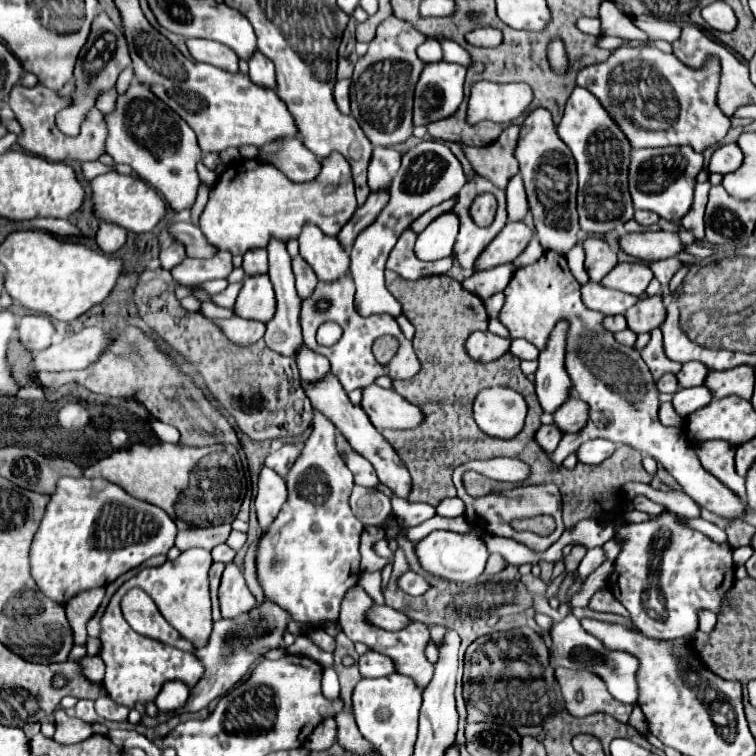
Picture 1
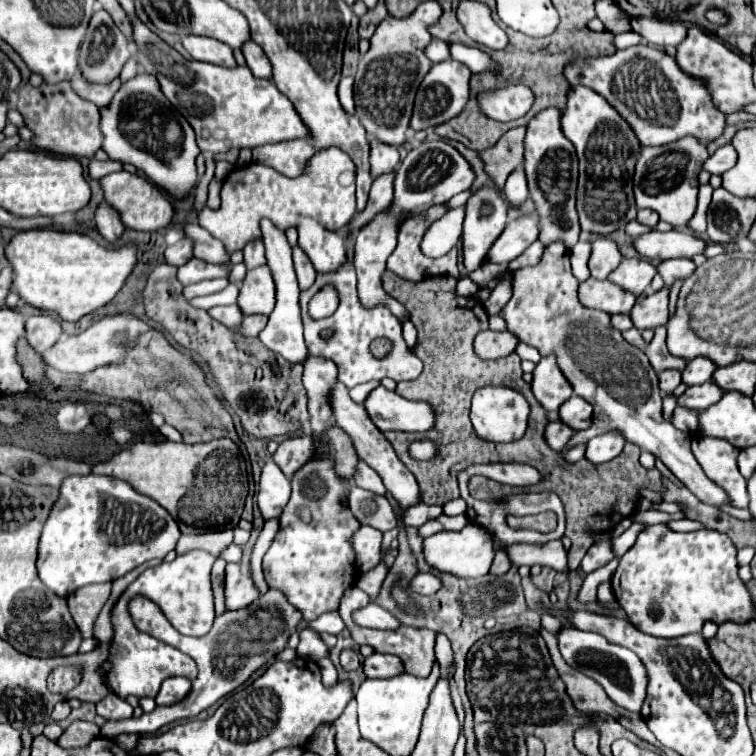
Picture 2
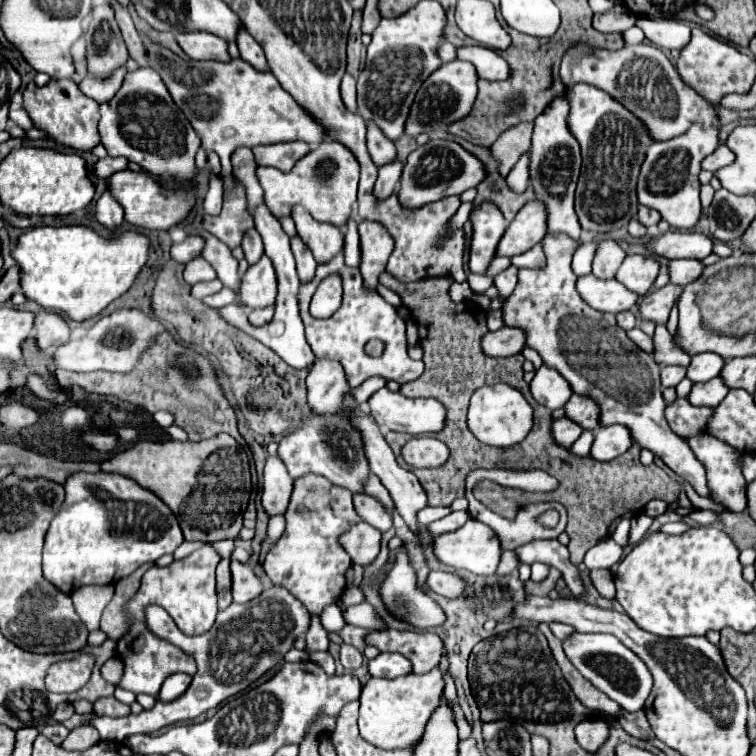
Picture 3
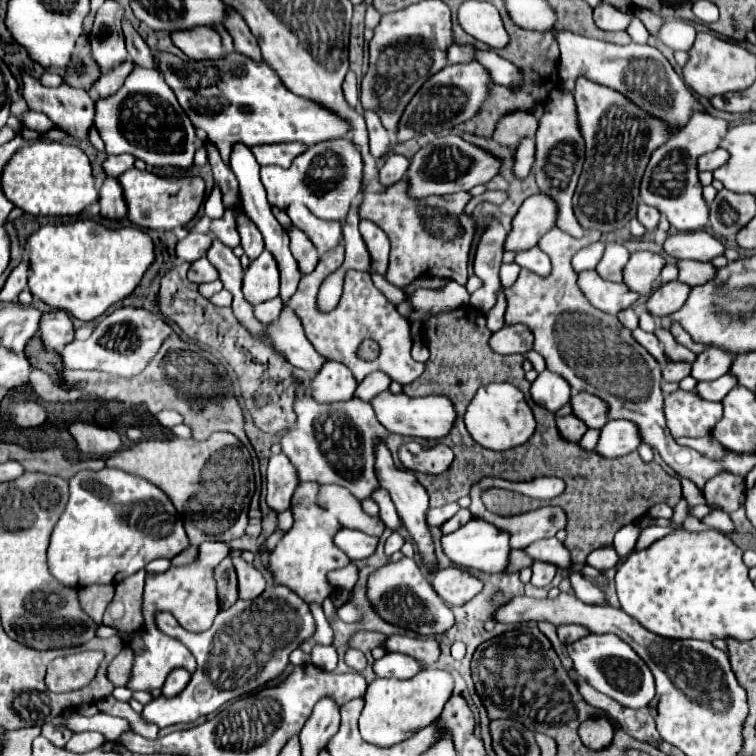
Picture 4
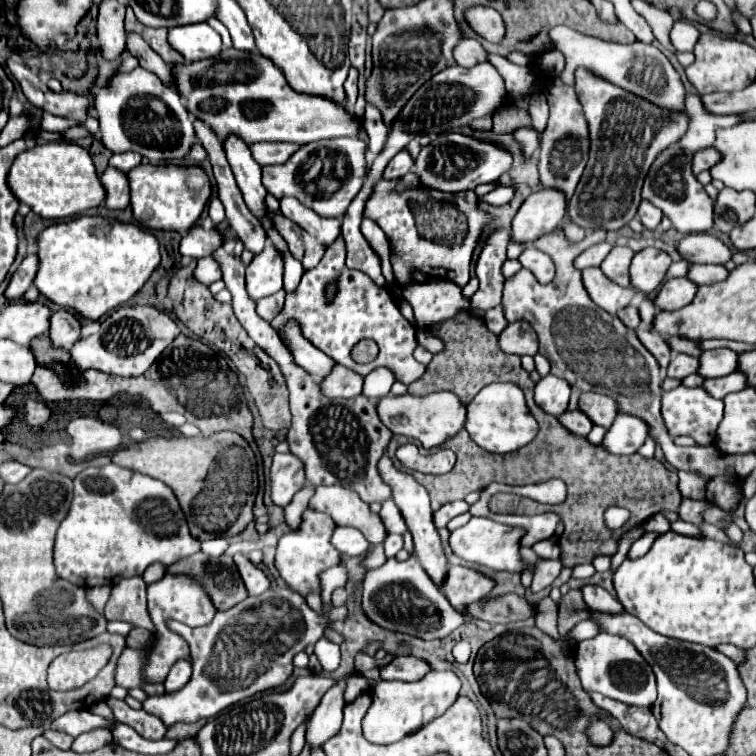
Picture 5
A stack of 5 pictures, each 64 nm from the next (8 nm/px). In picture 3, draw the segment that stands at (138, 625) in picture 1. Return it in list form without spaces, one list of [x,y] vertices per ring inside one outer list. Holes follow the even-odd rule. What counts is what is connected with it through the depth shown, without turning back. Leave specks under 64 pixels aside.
[[[272,586],[264,590],[252,602],[230,604],[224,612],[218,612],[214,626],[200,636],[182,634],[174,624],[174,620],[160,606],[150,604],[144,608],[144,614],[146,614],[146,626],[148,630],[152,630],[152,634],[196,656],[198,672],[194,674],[190,688],[174,702],[168,704],[156,702],[152,710],[144,710],[138,716],[134,714],[124,718],[98,716],[96,720],[92,720],[92,726],[98,728],[102,740],[122,742],[134,734],[156,734],[160,728],[170,726],[174,722],[194,720],[202,712],[218,706],[228,696],[234,696],[240,690],[248,688],[268,668],[280,664],[282,656],[292,648],[296,636],[302,636],[310,626],[308,610],[296,598],[292,598],[292,594],[282,586]]]

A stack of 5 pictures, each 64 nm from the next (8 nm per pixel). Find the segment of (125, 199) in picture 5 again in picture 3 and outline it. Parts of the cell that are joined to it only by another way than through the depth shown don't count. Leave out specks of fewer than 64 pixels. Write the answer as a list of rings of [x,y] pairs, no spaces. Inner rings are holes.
[[[106,190],[100,200],[96,202],[96,220],[110,232],[116,232],[122,226],[124,210],[122,206],[112,198],[112,194]]]

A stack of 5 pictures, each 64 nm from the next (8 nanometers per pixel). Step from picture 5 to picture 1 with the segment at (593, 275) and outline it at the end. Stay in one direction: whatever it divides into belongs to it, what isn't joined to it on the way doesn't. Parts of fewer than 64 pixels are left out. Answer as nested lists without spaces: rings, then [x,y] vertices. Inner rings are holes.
[[[588,282],[582,286],[582,300],[588,308],[602,314],[624,314],[630,306],[638,302],[636,296],[604,288],[596,282]]]

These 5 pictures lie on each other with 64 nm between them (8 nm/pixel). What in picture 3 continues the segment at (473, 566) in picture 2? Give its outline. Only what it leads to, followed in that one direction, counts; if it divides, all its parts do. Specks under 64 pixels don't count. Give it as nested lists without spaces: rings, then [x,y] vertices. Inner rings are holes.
[[[470,518],[460,530],[446,532],[446,534],[440,534],[434,538],[434,556],[442,564],[452,566],[454,570],[468,570],[478,576],[488,576],[488,574],[494,574],[494,570],[498,566],[500,542],[498,542],[496,534],[486,524]]]

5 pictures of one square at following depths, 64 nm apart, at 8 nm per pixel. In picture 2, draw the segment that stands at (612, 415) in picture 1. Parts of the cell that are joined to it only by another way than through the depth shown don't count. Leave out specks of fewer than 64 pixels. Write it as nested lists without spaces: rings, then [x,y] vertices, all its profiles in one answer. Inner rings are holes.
[[[554,242],[554,244],[546,246],[544,256],[536,266],[516,270],[514,278],[512,278],[512,298],[502,308],[500,314],[506,320],[508,330],[512,334],[516,334],[516,338],[520,338],[522,342],[538,348],[542,356],[548,356],[550,352],[556,354],[558,356],[558,366],[560,366],[562,374],[568,378],[568,382],[572,384],[574,394],[580,396],[580,398],[586,398],[594,408],[592,426],[588,430],[580,430],[580,432],[572,434],[572,438],[568,440],[568,446],[562,450],[562,454],[566,454],[572,446],[586,444],[594,436],[600,436],[600,434],[606,434],[606,432],[618,432],[620,436],[624,436],[626,442],[632,442],[632,444],[640,446],[642,450],[646,450],[646,452],[654,454],[656,458],[660,458],[664,462],[664,466],[700,502],[704,502],[708,506],[714,506],[714,508],[730,506],[730,500],[728,500],[726,492],[720,486],[716,486],[704,474],[702,466],[694,458],[694,454],[690,450],[690,434],[684,434],[682,430],[676,430],[676,426],[668,424],[662,418],[662,396],[660,396],[660,388],[658,388],[658,376],[652,370],[646,354],[640,348],[630,346],[628,342],[624,342],[620,332],[610,326],[610,316],[606,312],[590,310],[590,308],[580,304],[580,300],[578,300],[578,280],[570,272],[568,248],[564,248],[560,242]]]

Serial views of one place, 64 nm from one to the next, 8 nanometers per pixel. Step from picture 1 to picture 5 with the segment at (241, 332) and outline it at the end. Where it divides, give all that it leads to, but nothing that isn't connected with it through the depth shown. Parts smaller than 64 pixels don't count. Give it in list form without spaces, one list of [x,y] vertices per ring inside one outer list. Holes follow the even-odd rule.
[[[284,290],[272,294],[270,298],[262,298],[256,302],[256,312],[260,318],[264,318],[266,322],[272,322],[272,318],[276,318],[276,314],[280,314],[282,306],[284,306]]]

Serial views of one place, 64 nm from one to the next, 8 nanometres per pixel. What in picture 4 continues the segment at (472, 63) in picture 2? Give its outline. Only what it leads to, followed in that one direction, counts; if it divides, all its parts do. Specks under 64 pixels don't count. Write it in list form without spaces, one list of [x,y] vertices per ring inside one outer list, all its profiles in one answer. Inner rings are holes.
[[[476,50],[476,62],[480,62],[488,70],[492,82],[496,82],[496,84],[508,86],[508,82],[522,80],[520,70],[506,58],[498,56],[494,50]]]

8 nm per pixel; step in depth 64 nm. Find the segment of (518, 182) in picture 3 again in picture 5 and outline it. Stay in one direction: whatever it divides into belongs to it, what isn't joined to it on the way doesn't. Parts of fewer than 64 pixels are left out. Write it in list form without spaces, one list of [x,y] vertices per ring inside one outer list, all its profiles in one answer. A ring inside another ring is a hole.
[[[518,130],[518,134],[514,134],[514,140],[522,148],[526,160],[530,160],[534,152],[538,150],[538,132],[536,130]]]

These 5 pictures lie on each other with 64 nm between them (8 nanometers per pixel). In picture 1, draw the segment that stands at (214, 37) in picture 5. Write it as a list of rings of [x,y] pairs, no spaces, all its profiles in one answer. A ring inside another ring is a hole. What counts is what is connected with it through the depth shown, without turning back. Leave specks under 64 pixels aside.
[[[186,40],[186,46],[196,62],[208,62],[232,74],[238,72],[238,56],[228,46],[212,40]]]

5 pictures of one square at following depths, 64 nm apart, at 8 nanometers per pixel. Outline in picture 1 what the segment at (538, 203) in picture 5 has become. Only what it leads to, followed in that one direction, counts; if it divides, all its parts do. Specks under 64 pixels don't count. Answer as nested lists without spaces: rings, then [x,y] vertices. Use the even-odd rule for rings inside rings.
[[[508,222],[490,242],[490,246],[484,248],[484,252],[474,264],[474,270],[488,270],[500,264],[514,262],[514,258],[520,256],[522,250],[528,246],[530,238],[532,230],[524,222]]]

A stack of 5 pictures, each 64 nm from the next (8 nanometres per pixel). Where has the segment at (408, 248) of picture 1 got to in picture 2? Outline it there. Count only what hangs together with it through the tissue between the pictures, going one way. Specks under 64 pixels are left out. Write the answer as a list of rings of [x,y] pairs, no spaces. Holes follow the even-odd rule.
[[[434,206],[432,210],[428,210],[426,214],[420,214],[412,220],[406,220],[402,225],[400,225],[400,230],[398,231],[398,239],[396,250],[390,254],[388,258],[388,270],[392,270],[394,274],[398,274],[400,278],[404,280],[424,280],[424,278],[430,278],[430,276],[442,276],[442,274],[448,274],[448,276],[454,276],[454,278],[460,278],[460,272],[458,272],[458,266],[456,266],[456,260],[458,260],[458,254],[456,254],[456,248],[450,250],[446,256],[442,258],[426,258],[420,254],[420,242],[418,238],[422,238],[422,228],[424,226],[430,226],[430,222],[434,222],[438,216],[444,214],[444,206]]]

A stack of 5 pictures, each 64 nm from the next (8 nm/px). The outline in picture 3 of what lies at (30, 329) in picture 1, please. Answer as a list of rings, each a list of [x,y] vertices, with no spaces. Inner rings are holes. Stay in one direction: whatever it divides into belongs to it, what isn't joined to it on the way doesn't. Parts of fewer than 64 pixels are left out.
[[[40,312],[34,316],[34,326],[32,326],[32,338],[36,340],[38,348],[42,352],[48,352],[48,348],[56,348],[64,344],[70,336],[68,324],[54,312]]]

